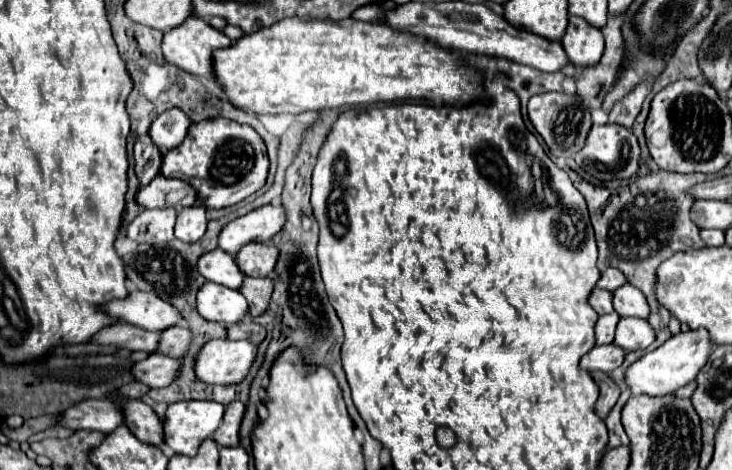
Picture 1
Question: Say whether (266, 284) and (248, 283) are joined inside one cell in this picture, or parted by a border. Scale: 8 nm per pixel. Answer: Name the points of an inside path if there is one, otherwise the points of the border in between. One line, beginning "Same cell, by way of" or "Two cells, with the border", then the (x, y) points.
Same cell, by way of (257, 283)

